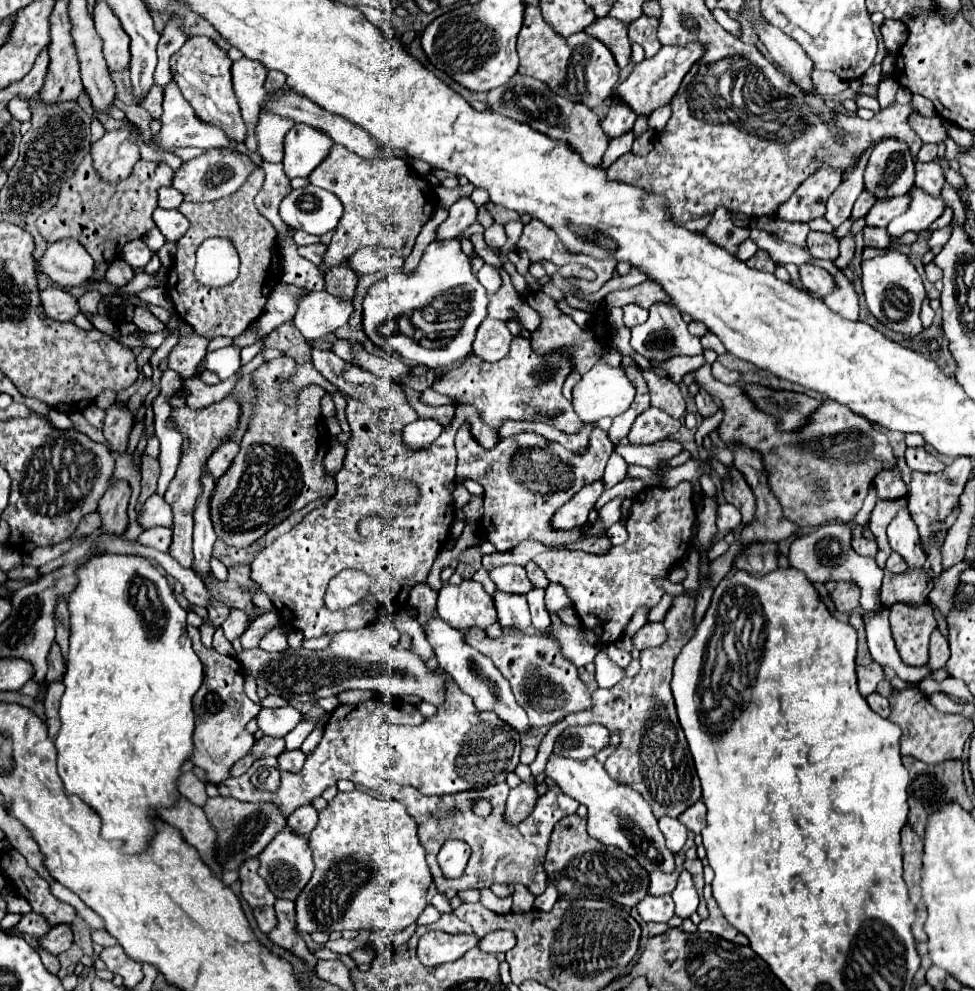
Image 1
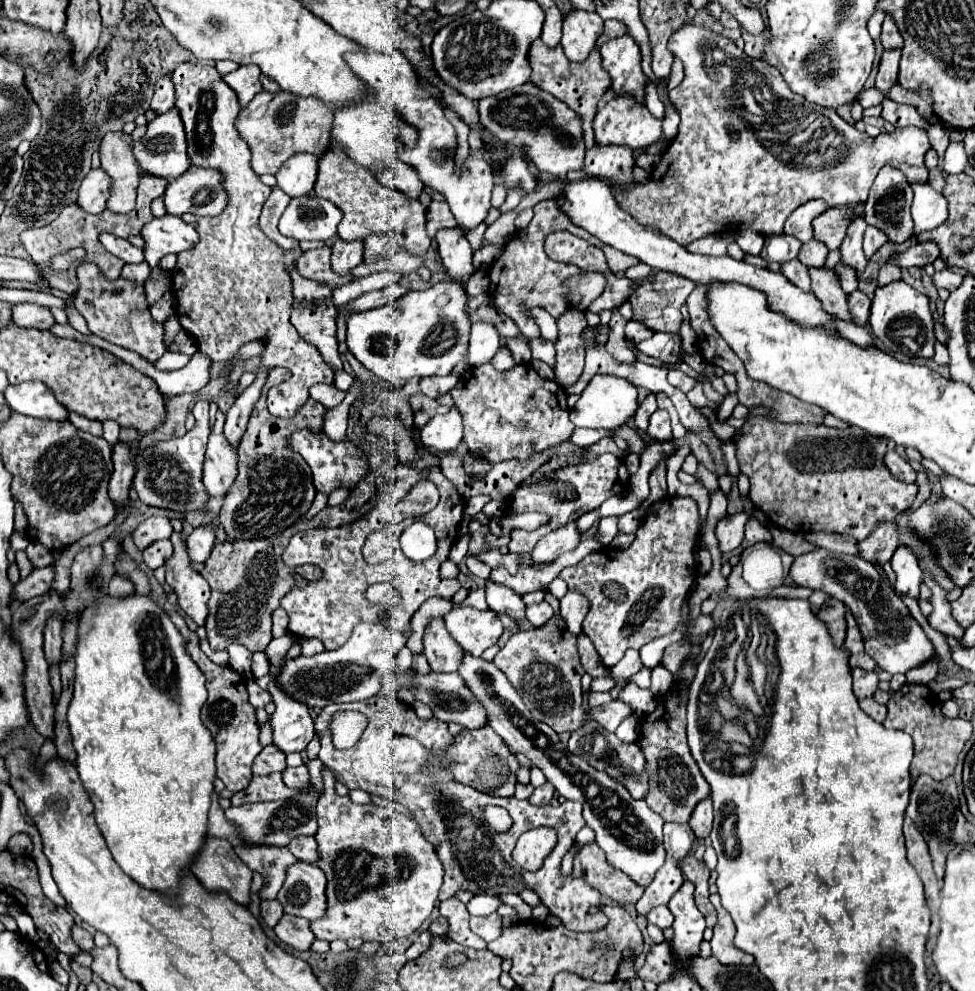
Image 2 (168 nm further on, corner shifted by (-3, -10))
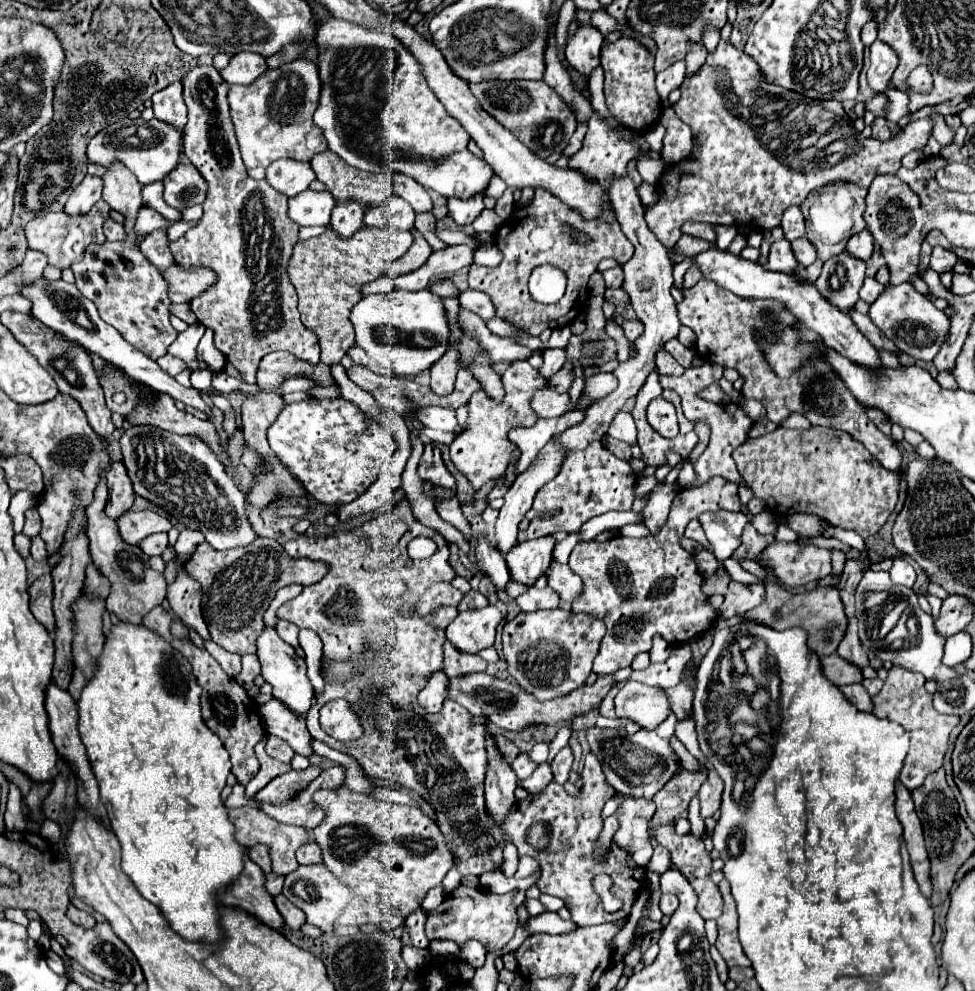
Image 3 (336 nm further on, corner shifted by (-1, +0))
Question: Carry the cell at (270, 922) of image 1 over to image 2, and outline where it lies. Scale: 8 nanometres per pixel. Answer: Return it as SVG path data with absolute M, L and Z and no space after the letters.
M261 900L261 916L267 922L267 926L275 926L279 918L283 916L283 906L277 900Z

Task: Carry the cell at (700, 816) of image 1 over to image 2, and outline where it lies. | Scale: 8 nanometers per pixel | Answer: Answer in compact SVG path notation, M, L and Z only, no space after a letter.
M705 798L703 802L699 802L695 812L691 814L689 826L699 840L705 840L711 832L711 824L713 824L713 802L711 798Z

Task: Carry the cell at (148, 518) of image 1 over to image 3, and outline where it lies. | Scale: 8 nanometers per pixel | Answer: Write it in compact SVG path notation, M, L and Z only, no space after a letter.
M141 510L141 512L125 512L119 520L119 532L121 538L127 544L139 544L145 536L155 534L155 532L169 532L173 528L173 524L159 516L153 510Z

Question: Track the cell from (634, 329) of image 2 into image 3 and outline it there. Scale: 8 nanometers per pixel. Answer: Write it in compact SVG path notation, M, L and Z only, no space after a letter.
M627 320L627 322L623 324L623 330L625 330L625 336L633 342L633 340L637 340L637 336L643 332L643 324L641 324L639 320Z

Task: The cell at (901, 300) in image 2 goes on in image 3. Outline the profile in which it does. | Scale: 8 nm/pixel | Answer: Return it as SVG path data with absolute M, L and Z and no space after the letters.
M909 282L887 286L871 304L869 318L877 324L877 328L881 328L881 332L885 332L885 336L895 342L901 352L917 360L933 360L945 340L945 332L949 332L949 318L943 314L943 310L937 310L931 300L919 294Z

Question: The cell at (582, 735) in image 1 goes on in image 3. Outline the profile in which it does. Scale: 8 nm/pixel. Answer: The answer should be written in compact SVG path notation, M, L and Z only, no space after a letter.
M669 716L657 730L639 730L635 734L627 734L621 730L607 730L599 726L591 726L585 730L585 740L591 748L591 754L595 754L601 762L601 768L607 776L607 782L617 788L621 794L631 796L643 796L653 798L661 786L673 776L673 772L679 768L679 758L669 748L669 738L675 732L675 716Z

